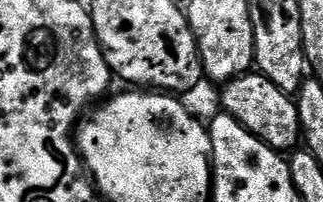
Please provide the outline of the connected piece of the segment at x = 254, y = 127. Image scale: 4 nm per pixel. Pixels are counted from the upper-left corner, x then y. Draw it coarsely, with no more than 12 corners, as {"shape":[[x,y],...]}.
{"shape":[[258,71],[226,82],[222,112],[269,148],[303,128],[295,97]]}

